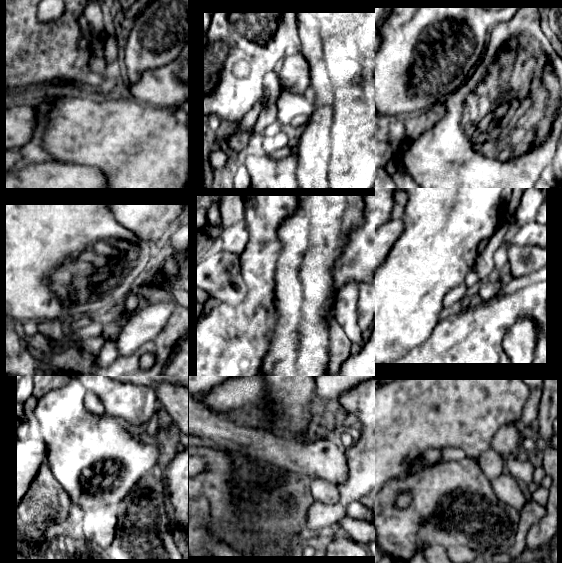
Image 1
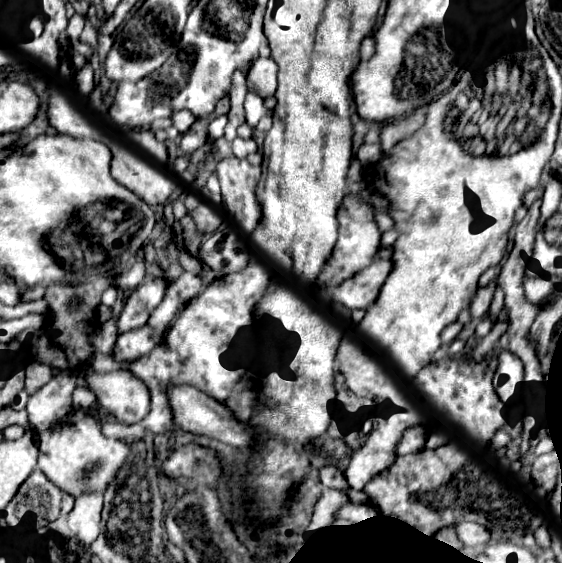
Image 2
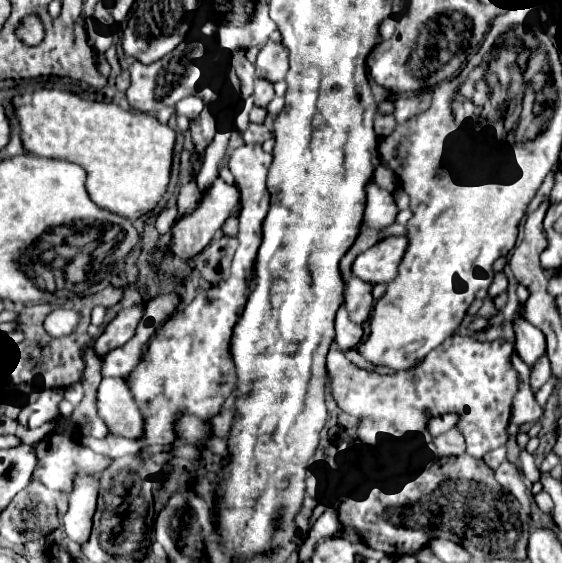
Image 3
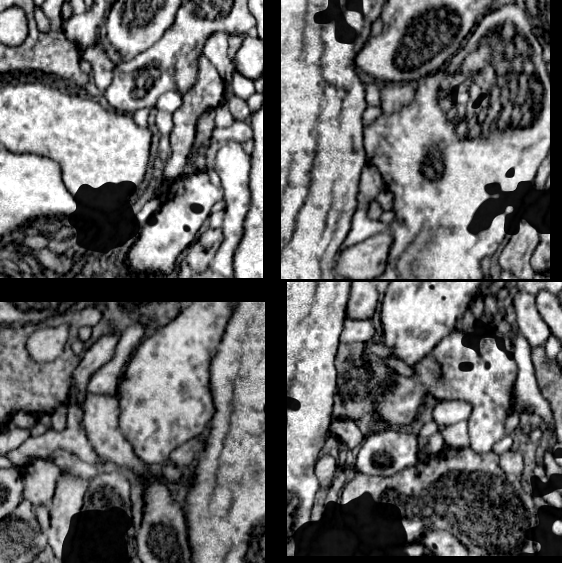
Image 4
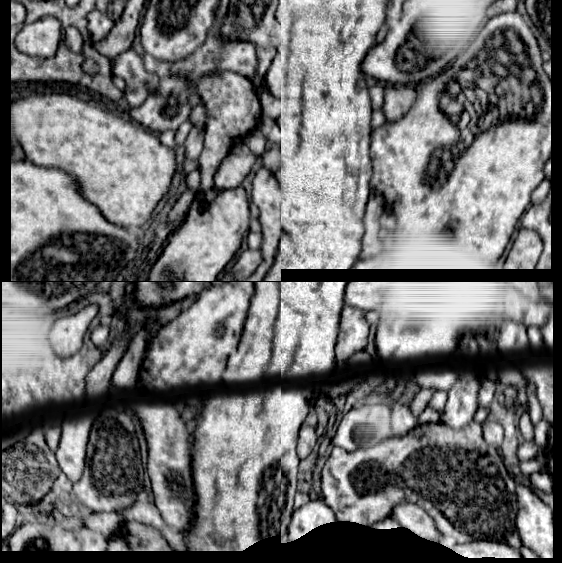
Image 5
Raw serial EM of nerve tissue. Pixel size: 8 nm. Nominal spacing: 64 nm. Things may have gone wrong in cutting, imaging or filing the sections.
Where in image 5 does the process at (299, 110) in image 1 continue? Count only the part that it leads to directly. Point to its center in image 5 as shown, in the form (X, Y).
(274, 108)

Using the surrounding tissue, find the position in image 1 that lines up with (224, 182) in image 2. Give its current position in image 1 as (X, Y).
(252, 181)

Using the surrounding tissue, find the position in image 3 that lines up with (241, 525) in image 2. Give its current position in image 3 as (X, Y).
(233, 535)

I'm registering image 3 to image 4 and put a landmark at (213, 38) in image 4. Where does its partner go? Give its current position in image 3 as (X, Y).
(232, 42)

